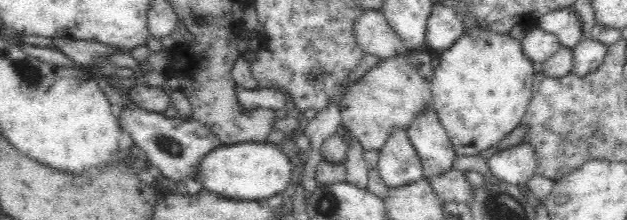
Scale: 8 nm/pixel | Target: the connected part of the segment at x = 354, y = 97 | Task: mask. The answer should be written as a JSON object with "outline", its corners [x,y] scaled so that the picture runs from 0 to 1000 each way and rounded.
{"outline":[[[636,250],[604,277],[592,305],[574,368],[563,377],[542,455],[545,573],[557,591],[582,686],[611,673],[627,586],[646,586],[659,541],[691,486],[691,423],[679,368],[656,300],[649,250]]]}

